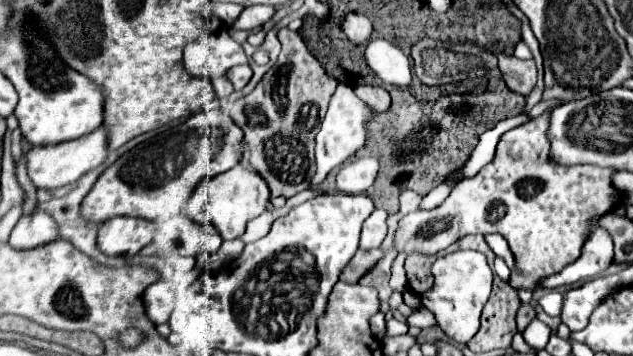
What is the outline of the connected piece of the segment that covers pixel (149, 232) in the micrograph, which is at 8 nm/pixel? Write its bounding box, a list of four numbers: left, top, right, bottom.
[97,218,153,256]

